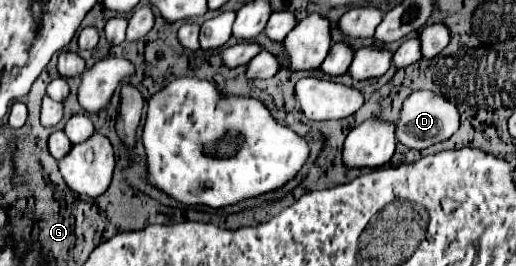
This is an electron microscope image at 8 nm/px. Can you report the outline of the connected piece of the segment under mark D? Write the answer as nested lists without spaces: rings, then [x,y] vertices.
[[[418,90],[418,92],[412,92],[402,104],[400,118],[396,120],[396,140],[406,148],[422,150],[450,138],[458,130],[458,124],[460,124],[460,114],[452,102],[448,102],[440,94]]]

